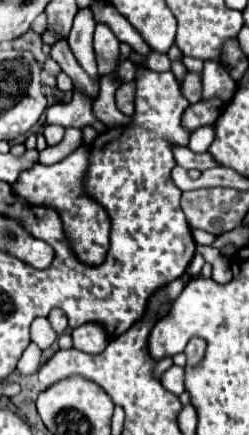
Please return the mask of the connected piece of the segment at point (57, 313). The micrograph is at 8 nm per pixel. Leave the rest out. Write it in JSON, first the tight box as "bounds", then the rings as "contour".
{"bounds":[48,309,68,335],"contour":[[[52,309],[50,315],[48,315],[48,321],[50,321],[52,329],[54,329],[58,335],[62,335],[62,333],[68,329],[68,317],[64,315],[62,309]]]}

